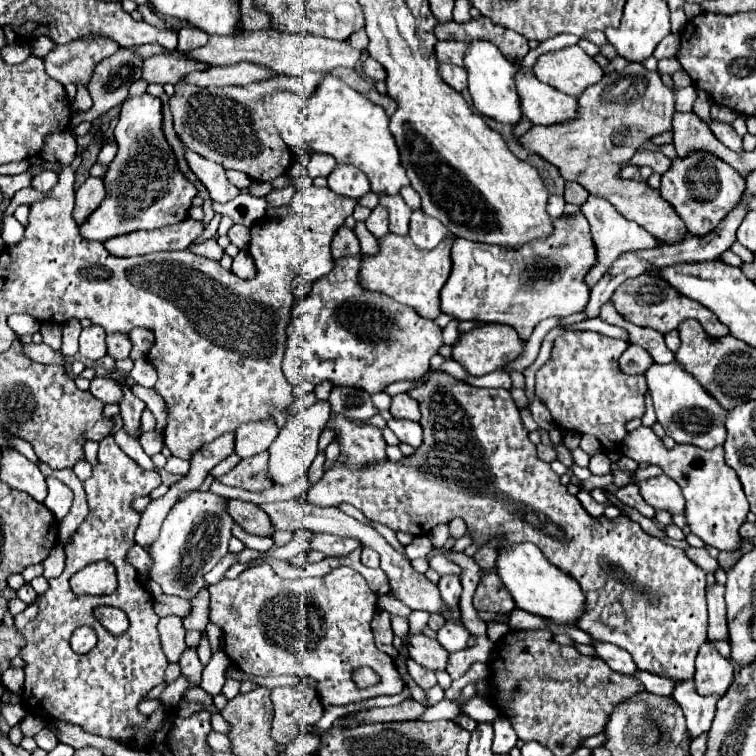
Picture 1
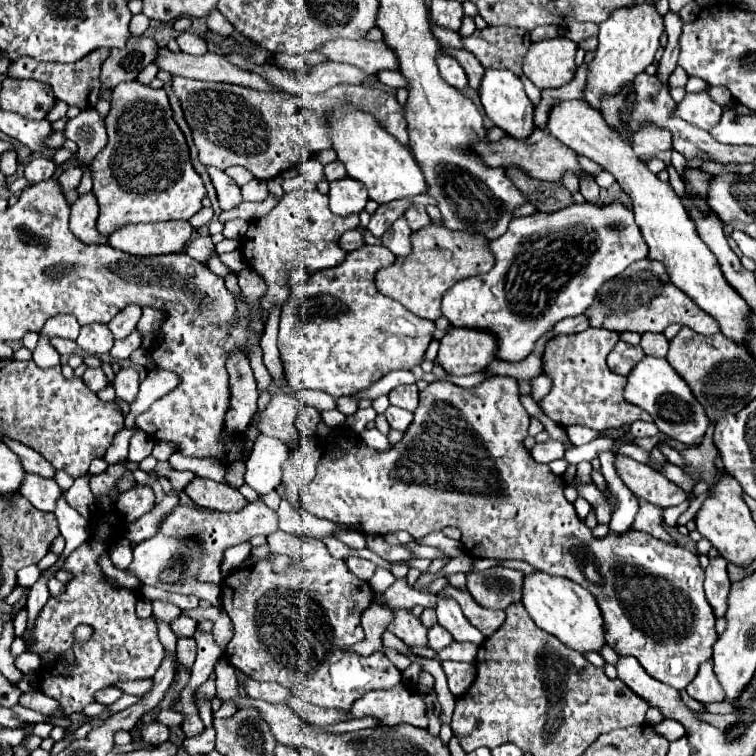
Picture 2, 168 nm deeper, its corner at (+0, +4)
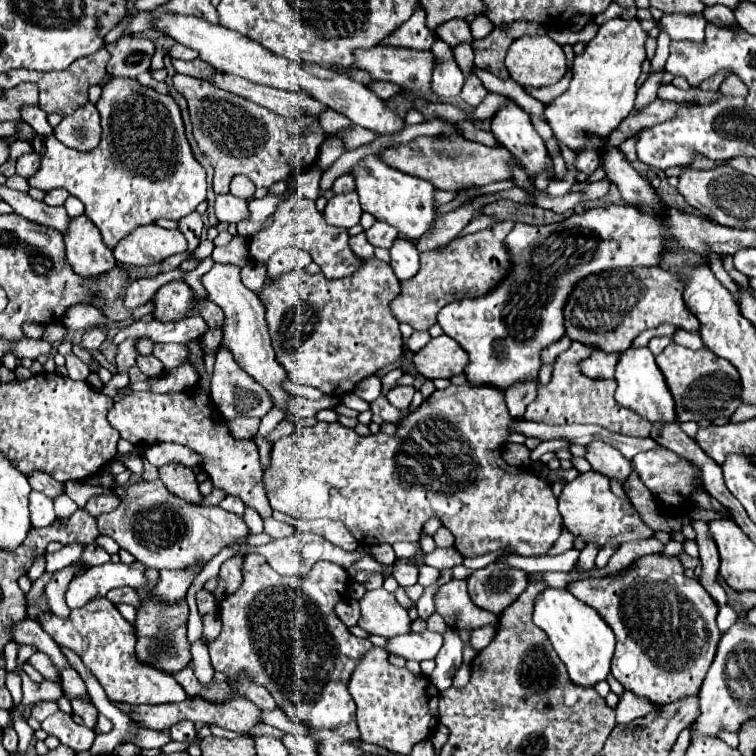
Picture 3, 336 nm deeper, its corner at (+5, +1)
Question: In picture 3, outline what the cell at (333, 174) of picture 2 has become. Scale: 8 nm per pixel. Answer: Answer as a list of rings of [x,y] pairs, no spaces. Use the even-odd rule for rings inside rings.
[[[350,173],[338,177],[338,179],[334,181],[334,185],[332,185],[332,191],[334,191],[336,195],[338,195],[338,193],[350,193],[350,191],[354,191],[354,189],[356,189],[356,183],[354,183],[354,177],[352,177]]]

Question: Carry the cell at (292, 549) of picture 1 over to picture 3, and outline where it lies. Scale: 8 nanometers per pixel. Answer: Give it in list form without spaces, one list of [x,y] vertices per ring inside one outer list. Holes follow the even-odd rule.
[[[270,517],[270,519],[264,519],[264,533],[268,533],[274,539],[280,539],[280,537],[292,535],[294,527],[290,527],[288,523],[280,523],[280,521],[276,521],[276,519]]]

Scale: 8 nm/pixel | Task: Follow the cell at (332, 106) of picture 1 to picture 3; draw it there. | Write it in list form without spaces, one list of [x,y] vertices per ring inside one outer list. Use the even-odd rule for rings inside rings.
[[[380,155],[364,157],[354,169],[354,179],[356,179],[356,193],[360,197],[362,209],[374,215],[374,219],[396,227],[400,233],[412,239],[422,237],[428,231],[428,227],[434,223],[436,217],[434,187],[424,179],[388,167],[386,163],[382,163]]]

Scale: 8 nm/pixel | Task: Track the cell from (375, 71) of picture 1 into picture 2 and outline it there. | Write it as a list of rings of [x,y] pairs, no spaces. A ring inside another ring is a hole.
[[[383,70],[383,72],[377,74],[377,78],[379,78],[383,84],[391,86],[391,88],[407,88],[405,78],[403,78],[397,70]]]

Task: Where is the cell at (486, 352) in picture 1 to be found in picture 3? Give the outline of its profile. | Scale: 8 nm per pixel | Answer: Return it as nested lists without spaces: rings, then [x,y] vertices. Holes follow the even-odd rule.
[[[440,335],[430,339],[430,343],[414,353],[414,369],[426,379],[450,379],[452,375],[462,373],[466,367],[466,353],[450,339],[448,335]]]

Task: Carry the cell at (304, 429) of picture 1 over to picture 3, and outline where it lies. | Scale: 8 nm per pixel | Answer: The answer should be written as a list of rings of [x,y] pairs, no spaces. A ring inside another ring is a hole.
[[[246,509],[244,511],[244,521],[246,521],[246,527],[250,531],[250,535],[256,535],[256,533],[262,533],[262,519],[256,511],[250,511]]]

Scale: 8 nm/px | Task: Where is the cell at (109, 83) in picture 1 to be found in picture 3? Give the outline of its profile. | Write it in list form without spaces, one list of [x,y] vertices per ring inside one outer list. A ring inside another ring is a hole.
[[[120,37],[116,43],[106,45],[110,51],[110,63],[108,63],[108,75],[112,77],[130,77],[144,73],[150,69],[150,59],[154,55],[154,43],[150,39],[140,37]]]

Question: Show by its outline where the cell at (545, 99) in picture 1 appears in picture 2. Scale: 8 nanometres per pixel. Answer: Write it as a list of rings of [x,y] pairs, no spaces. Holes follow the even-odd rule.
[[[565,100],[551,106],[547,130],[557,140],[573,148],[577,154],[595,160],[617,178],[621,188],[633,200],[635,222],[643,234],[643,240],[649,246],[649,258],[663,262],[671,282],[677,288],[681,288],[687,296],[691,296],[699,308],[717,318],[721,324],[721,332],[727,338],[745,346],[749,340],[749,320],[747,320],[749,308],[745,306],[745,300],[727,284],[727,280],[723,280],[719,264],[715,264],[713,252],[697,236],[695,224],[691,224],[687,210],[683,208],[681,198],[675,194],[671,184],[661,182],[653,172],[649,172],[647,166],[641,162],[641,158],[633,152],[631,144],[621,140],[605,124],[601,112],[589,108],[585,100]]]

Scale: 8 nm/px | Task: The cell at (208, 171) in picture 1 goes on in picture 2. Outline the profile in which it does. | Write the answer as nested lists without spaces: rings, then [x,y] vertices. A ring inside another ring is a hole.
[[[205,166],[205,168],[209,172],[209,176],[211,176],[211,182],[213,182],[215,190],[217,190],[221,210],[231,210],[233,206],[243,202],[241,188],[235,184],[235,180],[231,180],[223,170],[219,170],[215,166]]]

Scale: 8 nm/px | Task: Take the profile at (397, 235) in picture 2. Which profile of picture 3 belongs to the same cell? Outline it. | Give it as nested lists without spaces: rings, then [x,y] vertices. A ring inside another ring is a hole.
[[[396,239],[394,241],[394,247],[390,249],[390,257],[392,257],[390,267],[396,273],[398,281],[412,279],[418,273],[418,269],[420,269],[418,251],[416,251],[416,247],[410,241]]]

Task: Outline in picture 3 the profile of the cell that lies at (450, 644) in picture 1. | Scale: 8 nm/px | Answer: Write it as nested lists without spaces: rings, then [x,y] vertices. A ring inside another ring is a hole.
[[[432,631],[406,633],[406,635],[390,637],[386,643],[386,653],[398,655],[402,659],[424,661],[424,659],[434,659],[442,643],[444,643],[444,637],[440,633],[432,633]]]

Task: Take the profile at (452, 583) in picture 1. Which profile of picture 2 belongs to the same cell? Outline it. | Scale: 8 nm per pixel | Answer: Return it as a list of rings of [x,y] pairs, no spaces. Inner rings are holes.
[[[437,594],[437,608],[435,610],[437,610],[439,624],[451,632],[453,640],[473,642],[473,644],[481,644],[485,640],[483,634],[475,626],[469,624],[469,620],[461,612],[461,606],[451,596]]]

